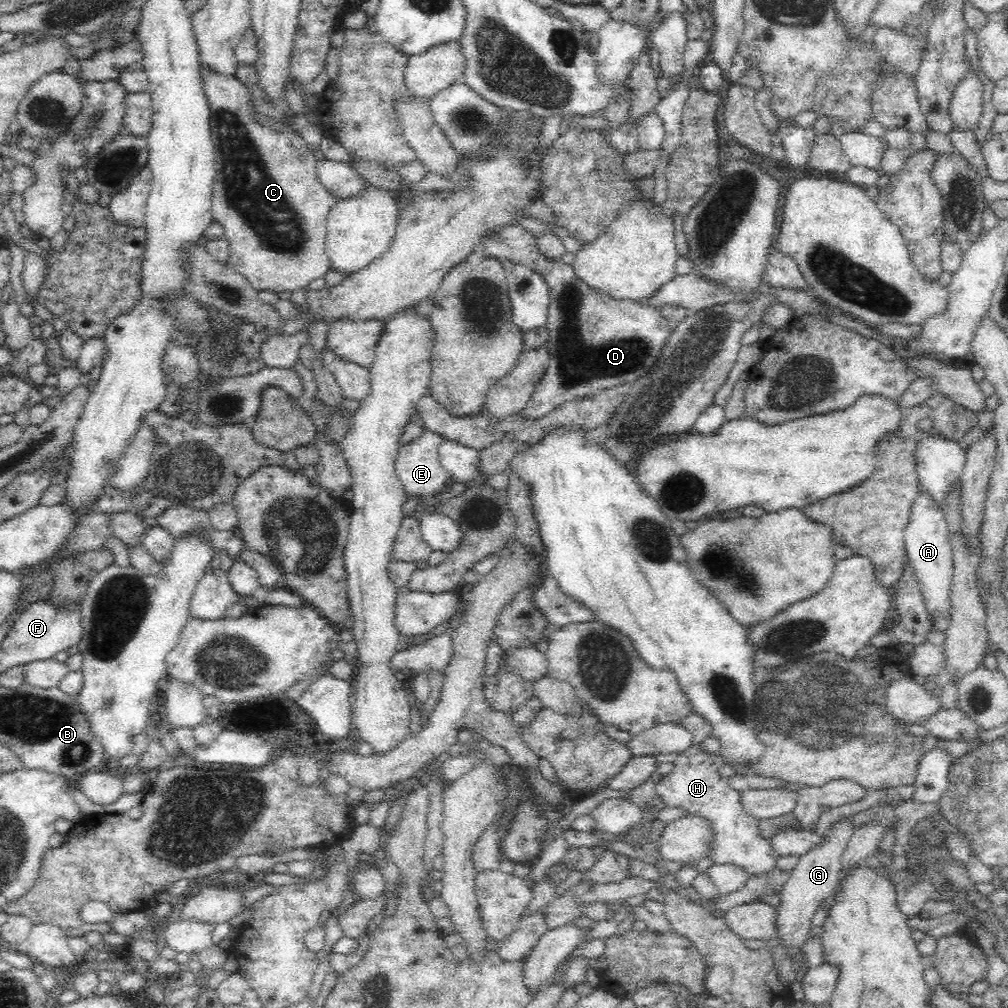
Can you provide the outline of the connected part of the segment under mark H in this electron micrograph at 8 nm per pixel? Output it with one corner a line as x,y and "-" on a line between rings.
693,746
679,754
674,769
664,775
656,784
654,795
658,796
666,808
681,808
688,813
698,813
712,821
714,850
710,856
716,864
736,865
749,877
766,877
774,868
777,859
771,841
757,833
758,821
747,815
741,800
742,792
732,789
727,778
720,776
719,768
726,765
718,753
707,754

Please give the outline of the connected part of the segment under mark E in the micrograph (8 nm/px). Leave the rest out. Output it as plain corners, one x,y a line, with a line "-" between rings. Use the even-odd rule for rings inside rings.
424,429
412,442
400,446
395,473
403,491
412,496
432,496
449,484
449,472
442,466
439,444
442,436

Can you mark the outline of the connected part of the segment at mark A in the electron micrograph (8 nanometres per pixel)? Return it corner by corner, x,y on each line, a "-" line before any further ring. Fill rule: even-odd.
920,490
920,494
914,501
910,522
905,528
904,543
909,566
913,568
913,573
928,614
936,618
948,618
950,616
950,608
952,608
950,590
952,590
951,584
954,570
953,545
949,538
949,524
946,522
944,513
935,507
932,499
922,490

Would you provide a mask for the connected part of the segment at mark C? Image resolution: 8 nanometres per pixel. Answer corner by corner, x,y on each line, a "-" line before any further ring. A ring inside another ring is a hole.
202,60
199,62
199,75
203,91
210,109
211,136
214,141
214,156
217,164
217,171
214,174
213,199
211,200
211,213
213,220
218,222
224,230
224,237
229,242
227,266
232,268
238,275
241,275
256,290
272,290
286,296
296,290
306,290
309,284
315,279
322,279
328,271
332,270
330,258
325,248
327,234
327,216
330,207
334,204
335,196
330,194
315,171
316,156
312,153
311,147
296,132
286,127
282,132
274,130
272,126
266,126
254,119
254,110
251,104
251,88
244,86
235,75
224,75
221,72
209,68

